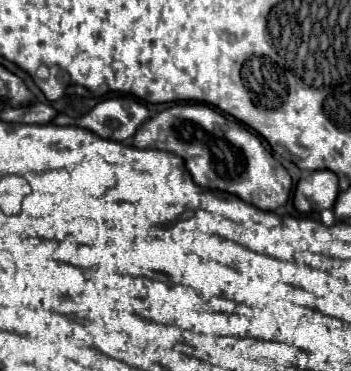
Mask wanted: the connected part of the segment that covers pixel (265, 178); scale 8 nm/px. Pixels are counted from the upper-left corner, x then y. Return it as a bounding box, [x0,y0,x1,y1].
[131,105,291,211]

